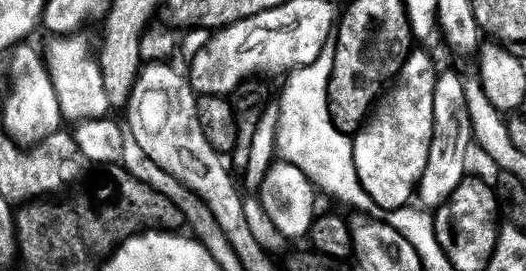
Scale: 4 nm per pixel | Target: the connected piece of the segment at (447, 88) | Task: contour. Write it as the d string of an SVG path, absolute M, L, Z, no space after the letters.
M447 70L438 75L435 79L435 95L433 96L433 120L435 121L435 126L429 130L429 136L431 136L431 147L428 148L427 154L425 153L425 165L423 168L423 173L419 176L419 181L417 183L417 198L420 198L422 205L427 208L432 208L431 206L439 206L448 201L454 195L455 191L459 189L460 186L464 185L465 178L463 178L463 173L467 170L467 138L469 142L469 135L472 133L471 129L471 117L469 116L469 112L467 111L467 101L465 100L465 78L464 75L461 76L459 74L454 74L453 71Z

